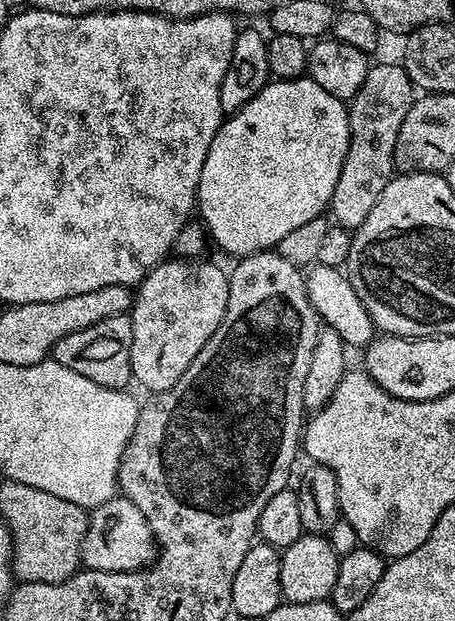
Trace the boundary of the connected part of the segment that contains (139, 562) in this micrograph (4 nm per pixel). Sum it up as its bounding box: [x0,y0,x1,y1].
[81,497,156,571]

